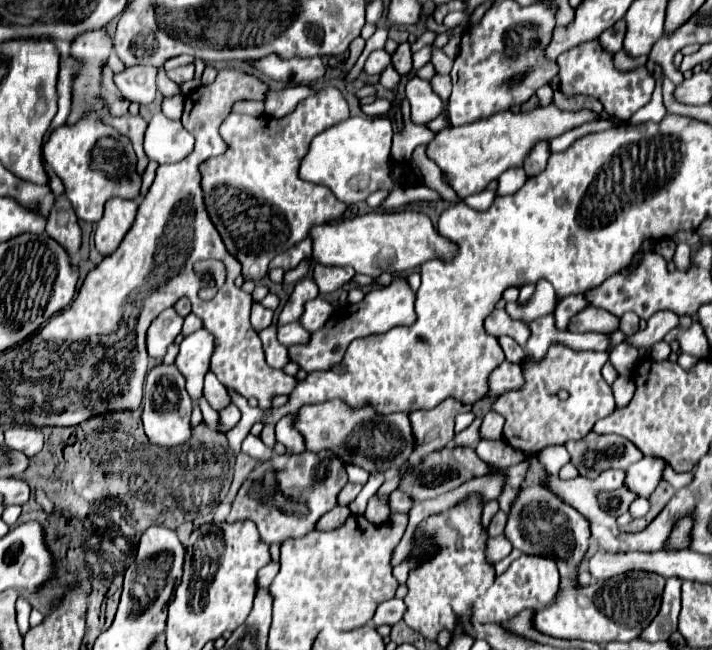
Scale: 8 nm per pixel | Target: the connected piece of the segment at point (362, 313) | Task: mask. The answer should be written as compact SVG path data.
M395 276L389 286L373 288L371 292L365 294L365 298L361 302L339 308L321 330L311 334L309 344L291 346L289 356L293 362L297 362L301 366L301 370L307 370L307 372L327 370L335 362L341 362L351 340L369 336L369 334L381 334L395 326L411 326L413 322L415 322L415 292L411 290L405 276Z

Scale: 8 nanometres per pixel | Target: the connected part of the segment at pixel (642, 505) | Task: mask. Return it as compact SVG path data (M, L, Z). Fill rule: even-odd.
M637 498L637 500L631 504L629 512L631 512L633 518L643 518L643 516L649 512L649 508L651 508L651 504L649 504L647 498Z

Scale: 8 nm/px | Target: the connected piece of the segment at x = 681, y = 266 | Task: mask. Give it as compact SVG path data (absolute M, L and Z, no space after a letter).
M677 244L673 262L677 270L689 270L689 246L687 244Z

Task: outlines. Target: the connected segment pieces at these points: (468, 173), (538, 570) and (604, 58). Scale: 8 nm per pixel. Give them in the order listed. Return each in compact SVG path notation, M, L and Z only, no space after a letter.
M537 106L531 112L497 112L489 118L477 120L473 124L465 126L453 126L437 132L433 142L427 146L427 156L439 164L441 170L447 172L451 180L451 188L461 196L467 198L471 194L479 194L487 188L487 184L495 178L499 178L507 168L523 168L523 162L527 160L527 154L535 148L537 142L553 140L567 130L573 130L581 124L595 122L601 116L593 110L577 110L577 112L565 112L549 106Z
M521 554L501 576L495 578L491 588L485 592L481 600L477 600L471 608L471 618L475 624L485 622L497 622L513 618L525 608L539 610L549 606L555 600L555 594L559 590L559 572L551 558L535 556L535 554Z
M597 40L579 44L557 58L559 76L561 76L561 90L565 94L589 94L603 102L605 112L609 118L617 122L627 122L639 108L643 108L655 90L655 80L647 72L645 66L633 72L617 72L611 62L611 54L607 54Z

